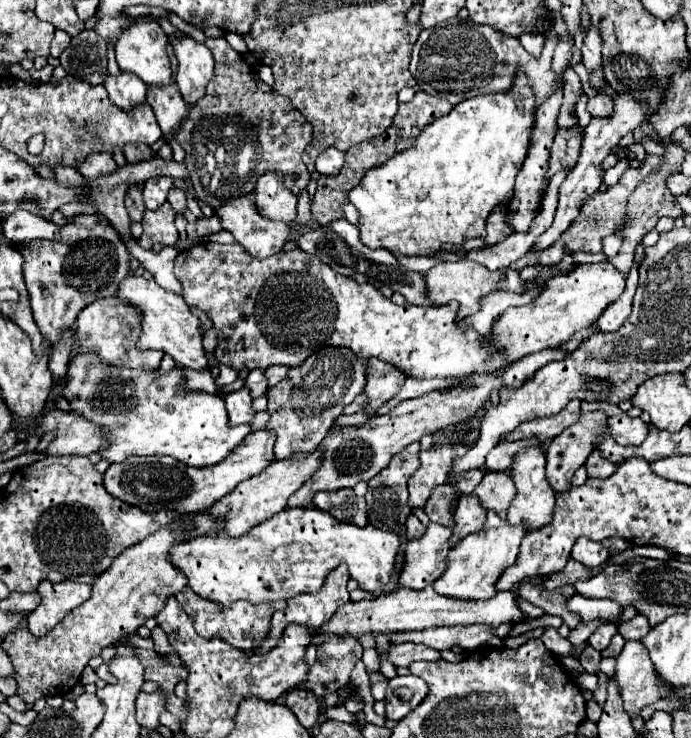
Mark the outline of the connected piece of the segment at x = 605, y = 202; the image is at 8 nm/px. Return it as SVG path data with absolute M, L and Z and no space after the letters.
M647 154L643 166L639 166L637 170L627 170L621 180L611 186L605 194L603 192L595 192L595 196L589 196L587 200L583 200L583 206L581 206L581 212L579 216L571 222L571 228L567 228L567 232L563 232L563 236L559 236L559 240L555 244L551 244L551 248L545 248L537 260L541 258L543 264L559 264L565 256L565 248L569 250L587 250L587 252L601 252L601 238L609 236L617 230L623 228L625 224L625 212L627 212L627 198L633 194L635 186L641 184L645 180L645 176L653 170L657 170L659 166L663 164L663 156L653 156L653 154Z

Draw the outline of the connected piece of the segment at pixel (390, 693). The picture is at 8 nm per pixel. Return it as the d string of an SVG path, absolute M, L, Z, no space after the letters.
M413 674L397 676L389 680L385 692L385 718L401 720L415 706L419 706L425 696L427 696L427 684Z

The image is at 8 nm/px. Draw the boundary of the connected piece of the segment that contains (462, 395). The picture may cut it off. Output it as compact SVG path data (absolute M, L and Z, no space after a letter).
M547 348L543 352L535 352L531 356L525 356L513 364L507 364L503 368L503 374L497 372L483 372L471 376L473 386L469 390L451 390L451 392L429 392L413 400L401 402L397 408L393 408L385 416L373 416L365 424L357 426L333 426L321 446L325 448L325 458L321 468L289 498L287 508L307 508L313 502L313 496L319 490L333 492L339 488L353 488L357 482L369 482L375 474L379 474L391 458L401 452L411 442L417 442L421 436L431 434L439 428L445 428L449 424L457 424L465 418L471 418L477 414L483 404L489 400L493 390L501 388L519 388L529 376L533 376L539 368L553 360L561 360L567 352L565 350L553 350Z

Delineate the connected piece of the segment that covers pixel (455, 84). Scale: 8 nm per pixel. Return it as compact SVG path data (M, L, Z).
M451 18L439 24L439 28L429 28L419 34L419 40L413 48L411 74L423 92L445 98L449 104L455 106L479 94L507 92L513 86L515 72L521 68L529 78L529 88L535 96L535 108L539 108L557 88L563 86L563 80L559 80L557 74L551 70L555 46L557 38L547 38L541 56L535 58L513 36L507 36L485 24Z

